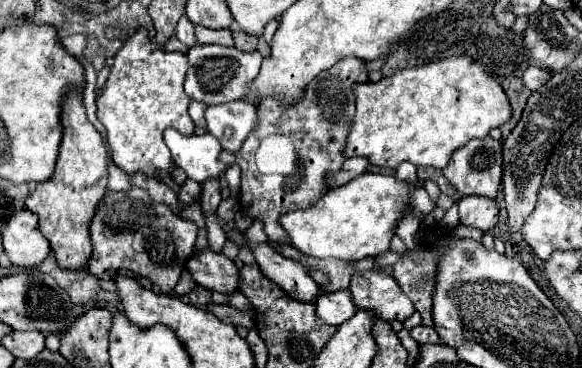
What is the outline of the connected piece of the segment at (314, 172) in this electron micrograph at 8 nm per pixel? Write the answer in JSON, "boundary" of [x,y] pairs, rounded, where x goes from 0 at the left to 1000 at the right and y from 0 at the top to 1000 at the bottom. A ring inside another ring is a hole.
{"boundary":[[[593,155],[576,171],[569,188],[548,198],[524,247],[524,264],[510,285],[483,285],[476,269],[455,269],[442,285],[442,345],[414,394],[414,410],[404,416],[404,443],[414,454],[414,563],[435,595],[448,595],[455,611],[455,633],[462,649],[479,649],[493,660],[493,639],[479,611],[479,590],[486,579],[507,568],[527,568],[545,541],[562,524],[558,476],[565,465],[582,465],[593,427],[586,405],[593,394],[603,323],[607,323],[607,231],[634,220],[634,193],[627,188],[627,166],[613,155]],[[459,367],[493,367],[503,372],[510,399],[507,470],[503,476],[452,476],[438,448],[438,410],[452,372]]]}

